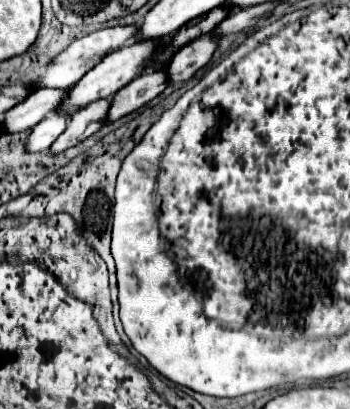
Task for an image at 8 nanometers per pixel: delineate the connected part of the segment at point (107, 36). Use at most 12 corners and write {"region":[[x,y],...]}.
{"region":[[137,25],[99,29],[73,41],[39,87],[73,87],[105,55],[121,49]]}

